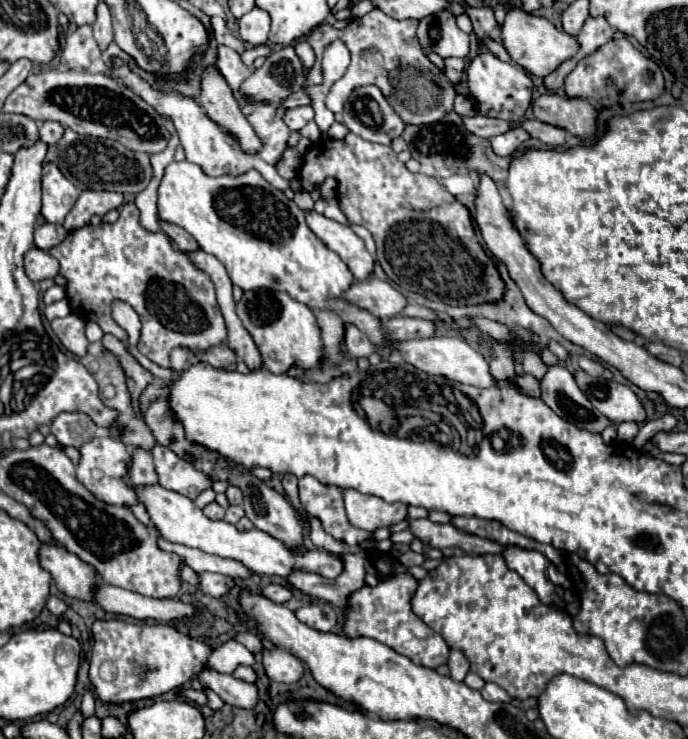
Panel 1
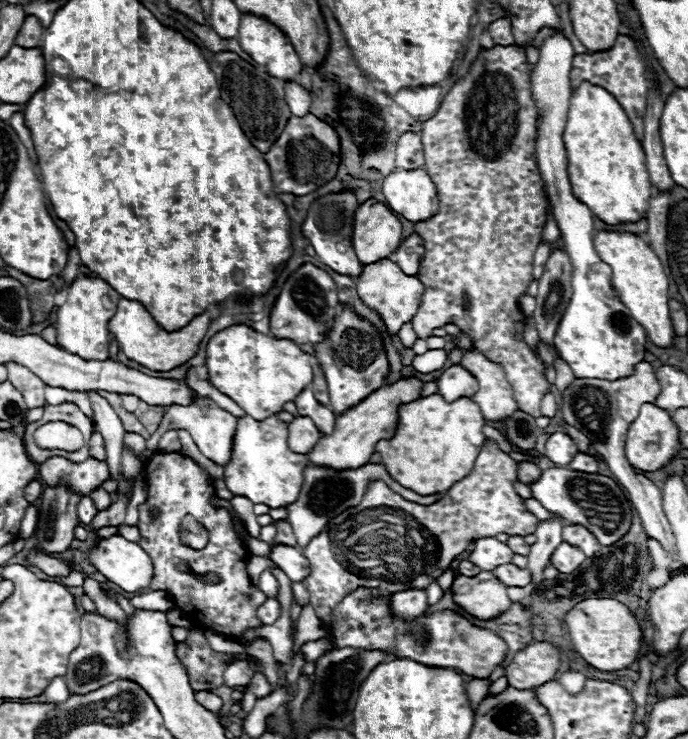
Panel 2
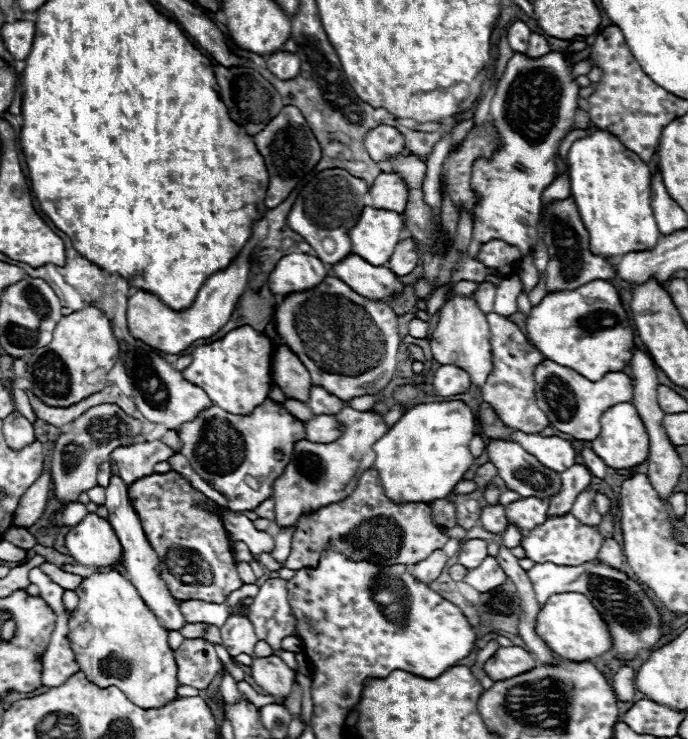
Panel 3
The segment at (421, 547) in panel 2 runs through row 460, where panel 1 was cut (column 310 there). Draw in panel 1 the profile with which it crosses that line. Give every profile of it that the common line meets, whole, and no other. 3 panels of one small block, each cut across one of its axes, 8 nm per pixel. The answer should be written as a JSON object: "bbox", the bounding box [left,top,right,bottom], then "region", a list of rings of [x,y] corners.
{"bbox":[298,476,372,546],"region":[[[304,476],[298,480],[300,502],[304,510],[318,518],[324,532],[334,536],[336,540],[346,542],[348,546],[360,546],[366,540],[372,540],[372,534],[360,528],[354,528],[344,512],[344,490],[338,486],[324,486],[312,476]]]}

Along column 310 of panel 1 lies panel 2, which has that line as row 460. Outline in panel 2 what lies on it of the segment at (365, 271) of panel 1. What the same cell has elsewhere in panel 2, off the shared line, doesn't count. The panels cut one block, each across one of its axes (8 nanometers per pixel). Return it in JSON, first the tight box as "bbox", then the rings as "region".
{"bbox":[146,398,236,466],"region":[[[196,398],[190,406],[178,406],[178,404],[172,404],[166,408],[166,416],[164,416],[164,422],[162,426],[153,433],[149,440],[146,441],[146,448],[156,450],[158,448],[158,443],[164,430],[166,428],[184,428],[192,434],[194,442],[198,444],[200,452],[210,458],[212,462],[220,464],[220,466],[226,466],[232,458],[232,448],[234,448],[234,434],[236,434],[236,418],[222,410],[220,406],[216,406],[214,400],[210,398]]]}

